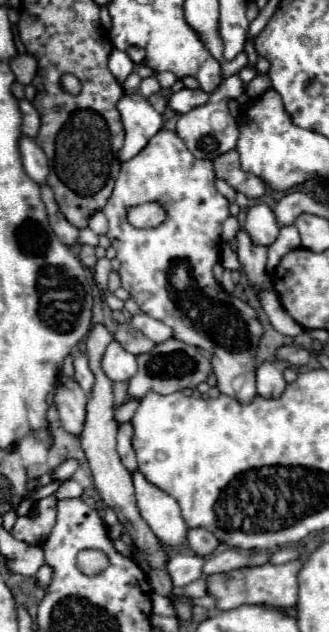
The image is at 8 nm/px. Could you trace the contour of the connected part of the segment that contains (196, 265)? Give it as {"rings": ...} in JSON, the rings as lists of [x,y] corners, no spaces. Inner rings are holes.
{"rings":[[[161,129],[133,159],[121,165],[115,189],[103,209],[109,221],[107,237],[121,261],[121,287],[131,293],[141,311],[167,323],[179,341],[209,349],[213,353],[217,389],[241,403],[251,403],[257,395],[255,353],[263,329],[257,321],[257,313],[245,301],[225,293],[213,277],[213,265],[219,261],[221,225],[229,217],[229,203],[215,189],[213,181],[215,173],[211,171],[211,161],[195,159],[175,131]],[[151,201],[161,203],[167,215],[165,221],[153,229],[131,227],[127,209]],[[179,263],[189,267],[191,279],[199,289],[195,301],[183,299],[183,305],[193,305],[193,309],[179,307],[171,297],[173,287],[169,273]]]}

